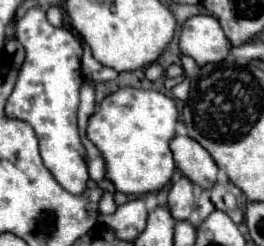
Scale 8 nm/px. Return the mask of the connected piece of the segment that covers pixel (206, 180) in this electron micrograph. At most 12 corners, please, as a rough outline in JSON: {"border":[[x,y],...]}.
{"border":[[176,135],[176,167],[200,189],[216,185],[218,167],[198,141]]}

